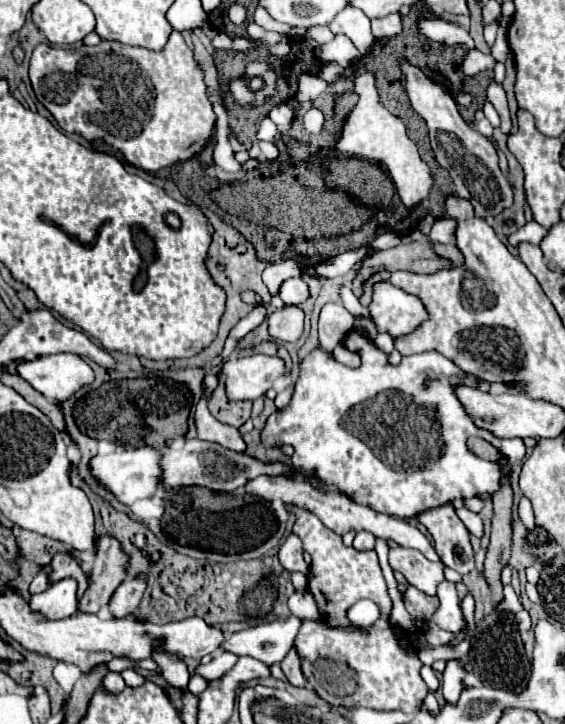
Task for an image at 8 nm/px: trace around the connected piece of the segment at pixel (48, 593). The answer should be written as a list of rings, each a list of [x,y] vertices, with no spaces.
[[[63,578],[55,584],[51,584],[45,592],[35,594],[31,598],[31,608],[37,612],[43,612],[45,616],[51,616],[51,620],[69,618],[79,612],[79,598],[77,598],[77,580]]]

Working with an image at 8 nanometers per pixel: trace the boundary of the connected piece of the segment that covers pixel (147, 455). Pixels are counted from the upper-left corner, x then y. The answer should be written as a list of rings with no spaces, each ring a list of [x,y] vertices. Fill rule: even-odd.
[[[151,446],[133,448],[133,450],[119,450],[119,452],[107,454],[107,456],[95,456],[91,460],[91,470],[97,476],[97,480],[127,506],[131,506],[135,500],[151,498],[163,484],[161,454]]]

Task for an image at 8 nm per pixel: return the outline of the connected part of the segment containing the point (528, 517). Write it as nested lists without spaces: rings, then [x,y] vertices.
[[[521,498],[519,502],[519,516],[525,524],[527,530],[533,530],[535,528],[535,520],[533,520],[533,510],[531,510],[531,502],[527,498]]]

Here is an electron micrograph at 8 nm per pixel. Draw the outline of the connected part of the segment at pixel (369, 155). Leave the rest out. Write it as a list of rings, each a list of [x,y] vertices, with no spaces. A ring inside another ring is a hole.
[[[379,102],[377,104],[357,104],[349,112],[347,120],[343,122],[341,136],[335,142],[335,150],[347,158],[359,158],[369,162],[387,162],[387,168],[391,172],[391,178],[397,186],[397,192],[401,196],[401,202],[405,206],[417,206],[423,202],[429,194],[429,188],[433,184],[429,166],[421,160],[415,142],[407,136],[405,124],[399,116],[385,110]],[[367,108],[367,110],[365,110]]]

